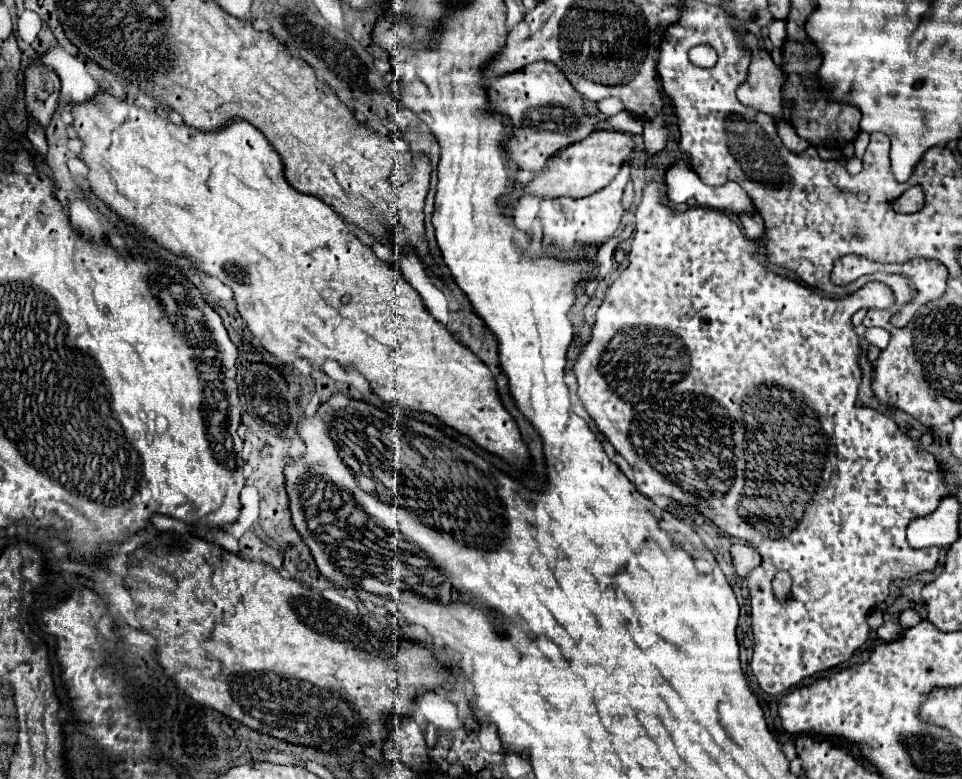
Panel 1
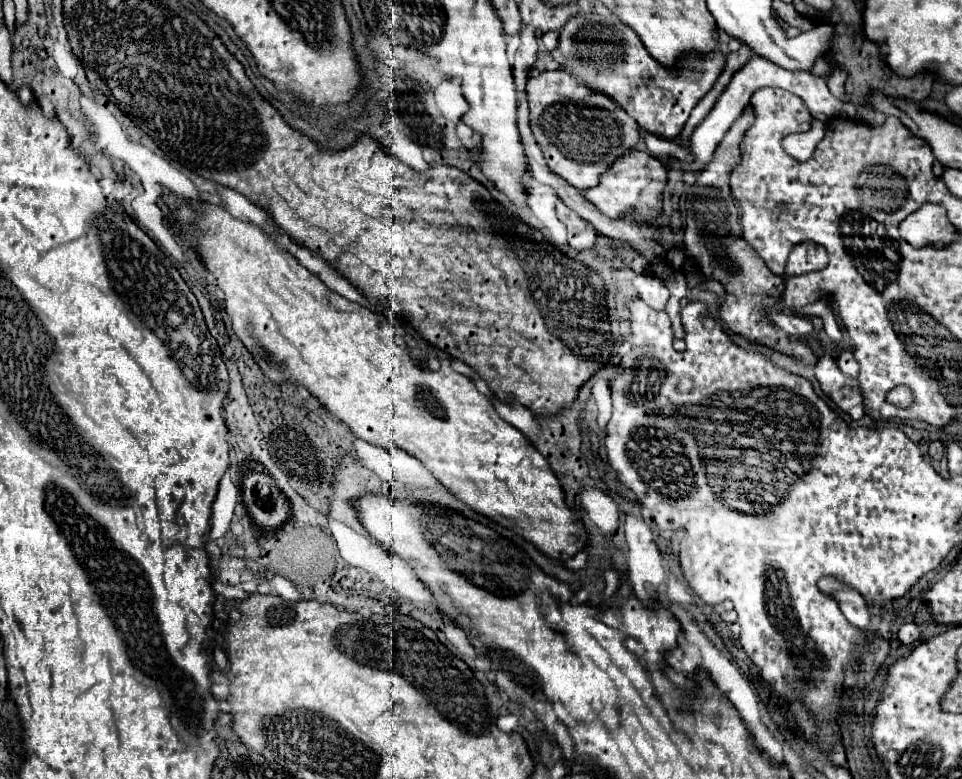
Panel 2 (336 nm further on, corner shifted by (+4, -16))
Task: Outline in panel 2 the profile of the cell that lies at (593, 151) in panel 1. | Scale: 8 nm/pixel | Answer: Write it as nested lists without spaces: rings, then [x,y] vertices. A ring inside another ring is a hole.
[[[631,150],[627,154],[623,154],[621,158],[617,158],[601,176],[599,176],[599,184],[595,188],[585,190],[585,198],[599,208],[605,216],[609,218],[635,218],[637,222],[645,222],[649,220],[649,216],[657,216],[657,212],[663,212],[663,192],[665,192],[665,184],[667,184],[667,166],[663,162],[659,162],[655,156],[647,154],[647,152],[639,152],[639,150]]]

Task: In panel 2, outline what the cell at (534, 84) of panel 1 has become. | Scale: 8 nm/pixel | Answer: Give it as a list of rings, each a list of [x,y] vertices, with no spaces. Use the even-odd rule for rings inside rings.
[[[547,70],[539,72],[537,76],[531,76],[527,80],[527,102],[529,102],[531,130],[537,136],[539,132],[543,132],[543,146],[539,148],[547,160],[549,170],[561,176],[567,184],[571,184],[577,190],[597,186],[599,174],[605,172],[605,168],[609,168],[609,164],[613,164],[613,160],[617,160],[621,154],[629,152],[639,140],[637,122],[615,100],[609,100],[609,96],[585,88],[585,84],[581,84],[567,70]]]

